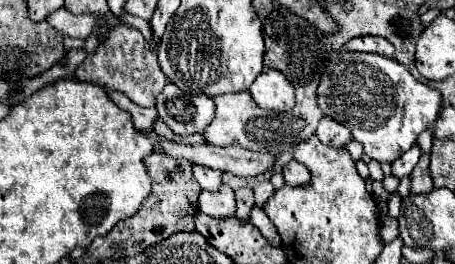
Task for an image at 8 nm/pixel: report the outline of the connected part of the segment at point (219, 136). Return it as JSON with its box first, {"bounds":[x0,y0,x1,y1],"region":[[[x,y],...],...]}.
{"bounds":[203,91,303,157],"region":[[[249,91],[219,95],[213,101],[215,101],[215,117],[207,125],[207,129],[203,129],[203,137],[207,143],[221,147],[241,145],[243,149],[273,153],[277,157],[283,153],[291,153],[297,147],[299,131],[303,129],[303,121],[297,115],[261,109],[259,105],[255,105]]]}

